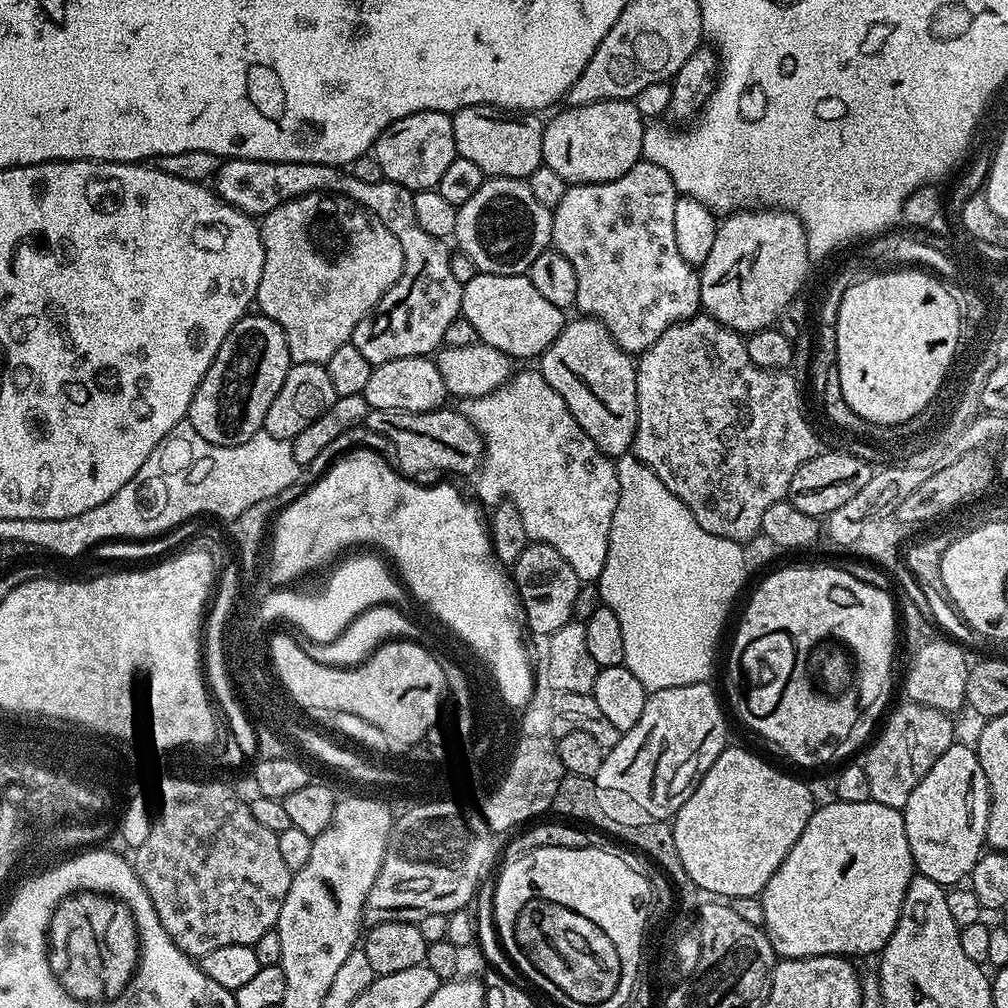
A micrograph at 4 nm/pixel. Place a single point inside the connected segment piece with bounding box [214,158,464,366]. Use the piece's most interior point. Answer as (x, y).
(410, 320)

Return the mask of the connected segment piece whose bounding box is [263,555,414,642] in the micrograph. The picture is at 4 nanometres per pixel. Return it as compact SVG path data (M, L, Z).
M379 555L376 556L352 556L349 560L342 561L329 574L328 585L321 592L269 591L263 597L268 605L268 608L264 608L264 612L268 612L268 616L276 616L281 625L289 624L289 629L311 638L314 642L332 642L334 640L332 636L346 624L346 620L352 618L368 602L372 604L380 596L384 600L394 600L394 598L413 600L411 591L403 583L399 583L397 588L388 588L388 575L393 569Z

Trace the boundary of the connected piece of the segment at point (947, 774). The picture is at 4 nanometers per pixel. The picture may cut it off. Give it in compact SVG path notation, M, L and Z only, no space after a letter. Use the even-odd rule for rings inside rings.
M953 742L934 762L934 766L914 786L914 794L910 794L910 802L902 809L904 813L904 829L906 838L910 842L910 854L915 871L919 875L930 878L934 882L945 886L956 886L961 883L963 878L971 877L974 870L974 862L985 851L986 841L984 839L984 823L988 821L987 807L980 806L980 809L972 816L972 779L978 776L978 765L976 762L976 749L969 746L968 748L960 742Z

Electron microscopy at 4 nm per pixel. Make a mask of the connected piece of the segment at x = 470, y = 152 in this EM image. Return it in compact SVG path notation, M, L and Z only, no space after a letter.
M475 104L451 113L454 126L456 155L474 162L485 177L527 180L534 170L542 167L542 138L544 124L539 115L531 112L513 112L511 108L495 108L489 104Z

